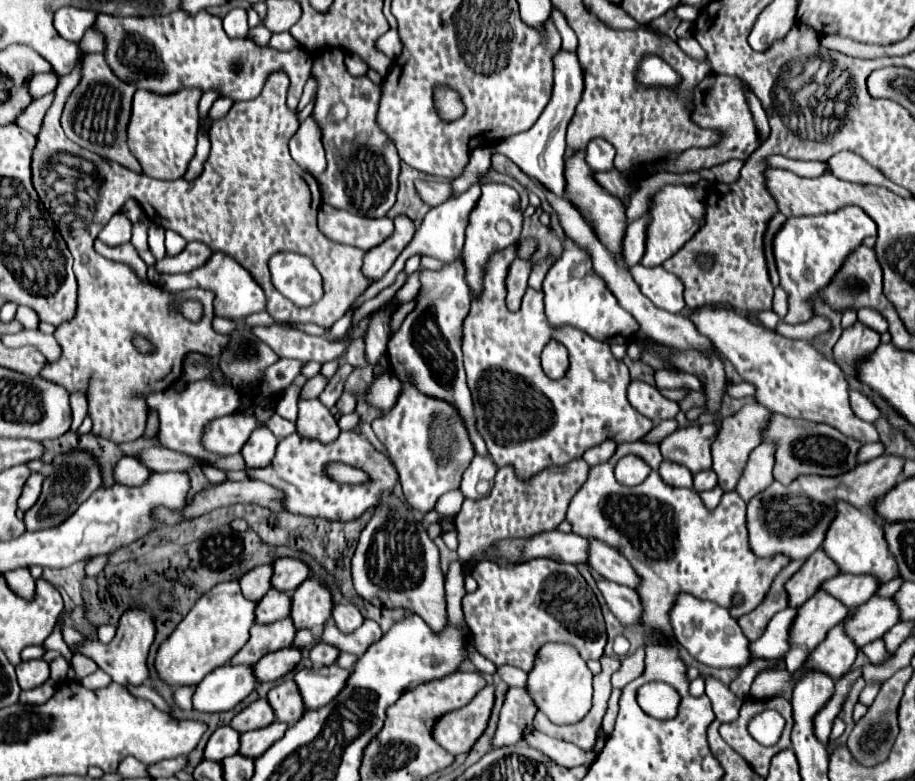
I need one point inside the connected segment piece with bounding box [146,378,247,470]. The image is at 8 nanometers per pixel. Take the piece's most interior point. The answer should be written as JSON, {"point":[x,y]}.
{"point":[180,414]}

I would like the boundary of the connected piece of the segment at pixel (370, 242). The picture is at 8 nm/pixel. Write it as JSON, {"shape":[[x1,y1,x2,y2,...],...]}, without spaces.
{"shape":[[323,204,319,210,319,230,329,240,349,244,367,252,385,242,393,234,393,220,387,216,361,218]]}

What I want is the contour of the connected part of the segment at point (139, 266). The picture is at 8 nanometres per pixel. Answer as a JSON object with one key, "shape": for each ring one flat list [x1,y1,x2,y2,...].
{"shape":[[95,240,95,252,99,252,101,256,109,258,109,260,115,260,115,262,123,262,127,266,131,266,139,276,143,276,143,280,147,278,145,272,147,272,147,264,139,258,139,254,135,252,133,244,121,244,121,246,105,246,101,240]]}

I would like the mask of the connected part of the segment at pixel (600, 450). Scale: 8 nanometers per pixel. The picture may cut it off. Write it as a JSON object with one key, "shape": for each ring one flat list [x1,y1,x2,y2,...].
{"shape":[[605,440,603,444,589,448,589,450,583,454,583,460,585,460,589,466,595,466,595,464,607,462,607,460,615,454,615,448,617,448,617,444,615,444,613,440]]}

